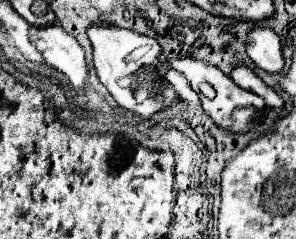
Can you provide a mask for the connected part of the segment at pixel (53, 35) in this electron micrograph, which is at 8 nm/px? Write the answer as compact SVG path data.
M30 26L30 40L40 50L46 64L64 72L76 92L84 92L88 80L88 64L84 50L60 26Z

